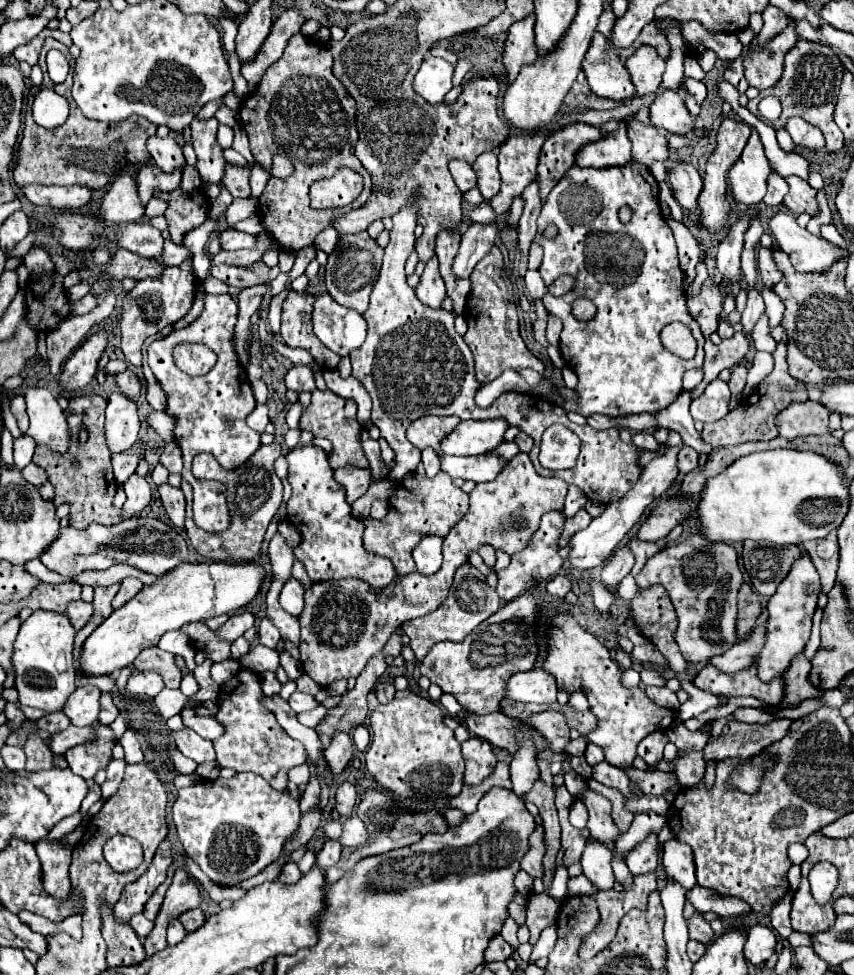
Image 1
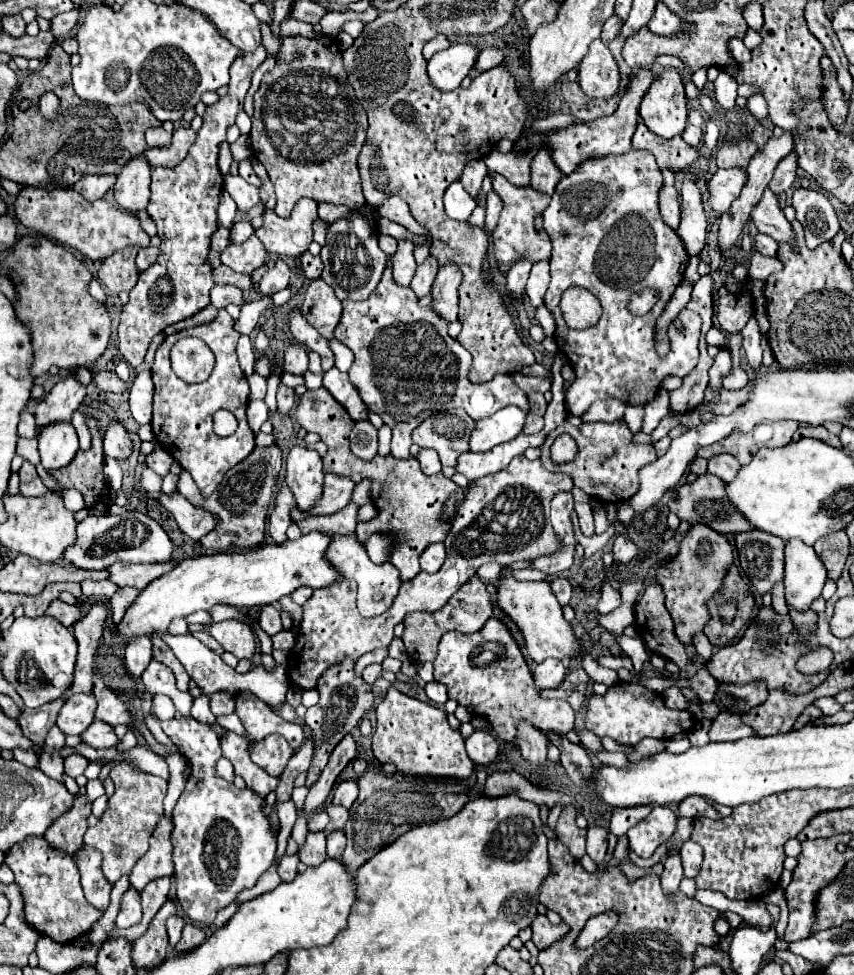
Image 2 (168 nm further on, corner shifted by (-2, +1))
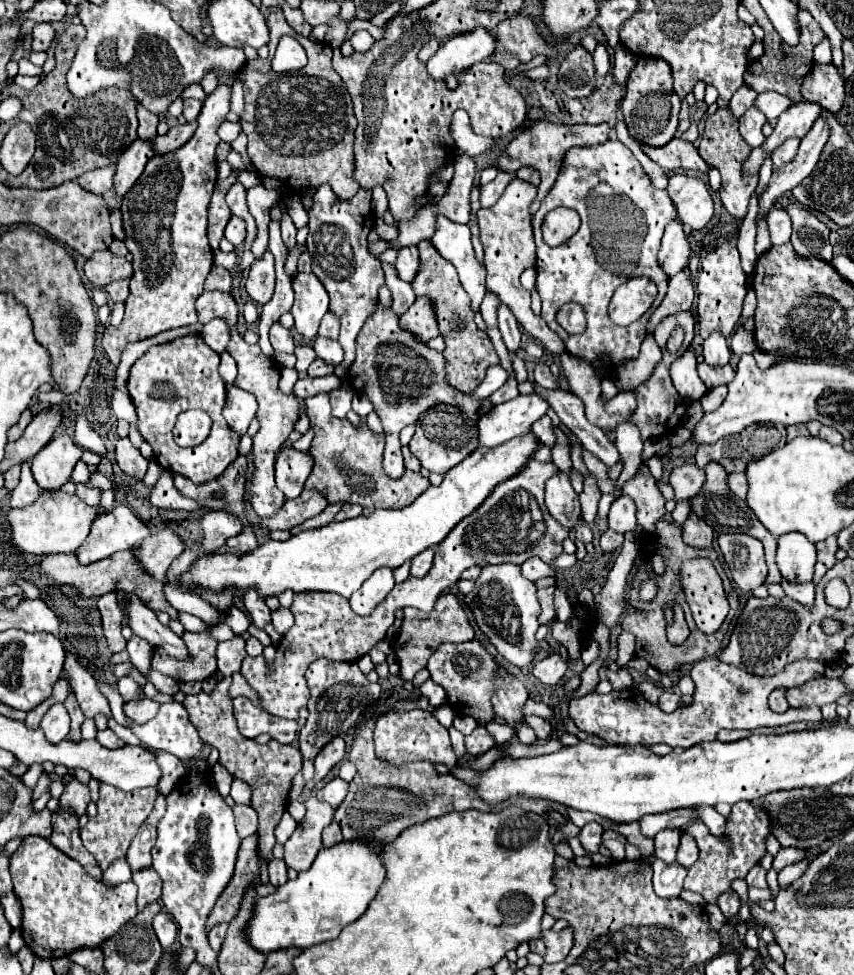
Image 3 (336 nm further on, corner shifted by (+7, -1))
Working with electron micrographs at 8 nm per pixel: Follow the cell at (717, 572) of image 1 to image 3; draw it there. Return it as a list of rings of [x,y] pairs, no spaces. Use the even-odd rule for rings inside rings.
[[[690,513],[684,527],[684,539],[688,545],[692,547],[712,547],[712,527],[708,527],[702,519],[698,519],[698,515]]]

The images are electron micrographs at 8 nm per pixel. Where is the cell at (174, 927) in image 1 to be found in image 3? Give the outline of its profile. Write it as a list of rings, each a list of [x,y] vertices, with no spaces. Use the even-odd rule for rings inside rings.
[[[160,911],[154,917],[152,927],[154,927],[154,933],[156,933],[162,949],[170,949],[174,945],[174,941],[176,941],[176,935],[178,935],[174,919],[170,919],[170,915],[166,911]]]

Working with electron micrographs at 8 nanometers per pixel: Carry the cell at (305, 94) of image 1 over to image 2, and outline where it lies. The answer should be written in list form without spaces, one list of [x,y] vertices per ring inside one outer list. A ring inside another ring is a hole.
[[[301,35],[285,37],[277,53],[277,65],[263,75],[261,87],[255,93],[253,129],[249,135],[253,153],[265,165],[271,183],[275,187],[277,195],[275,213],[287,219],[301,197],[311,197],[317,203],[347,205],[351,209],[363,207],[365,199],[361,191],[357,155],[363,147],[365,133],[367,133],[367,113],[361,101],[353,95],[353,87],[347,81],[337,41],[327,35],[321,35],[319,39],[305,39]],[[285,129],[301,137],[285,137]]]

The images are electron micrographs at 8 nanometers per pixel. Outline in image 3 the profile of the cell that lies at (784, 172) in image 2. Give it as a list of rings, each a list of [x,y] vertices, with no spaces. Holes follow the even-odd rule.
[[[786,139],[786,143],[782,143],[782,147],[776,147],[776,151],[772,151],[772,161],[774,167],[782,167],[786,163],[790,163],[798,151],[800,139]]]

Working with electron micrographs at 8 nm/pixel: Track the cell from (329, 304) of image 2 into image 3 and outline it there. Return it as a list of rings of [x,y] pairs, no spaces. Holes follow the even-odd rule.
[[[298,273],[292,279],[294,305],[292,317],[302,337],[314,341],[318,335],[320,319],[328,311],[328,293],[324,285],[312,273]]]

